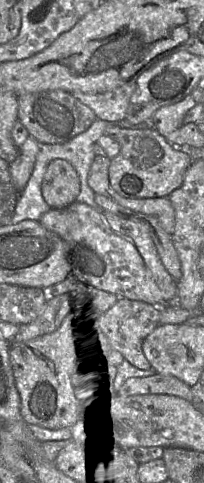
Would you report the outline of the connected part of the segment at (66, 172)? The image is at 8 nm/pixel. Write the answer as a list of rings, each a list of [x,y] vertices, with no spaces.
[[[65,159],[52,160],[47,166],[41,190],[51,209],[62,209],[74,203],[80,192],[80,180],[73,165]]]

